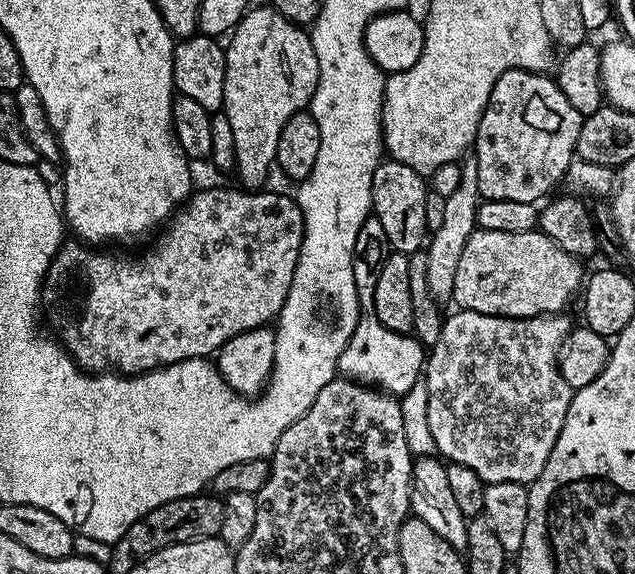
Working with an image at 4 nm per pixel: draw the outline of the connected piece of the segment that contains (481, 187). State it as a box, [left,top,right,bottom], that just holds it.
[472,69,584,204]

